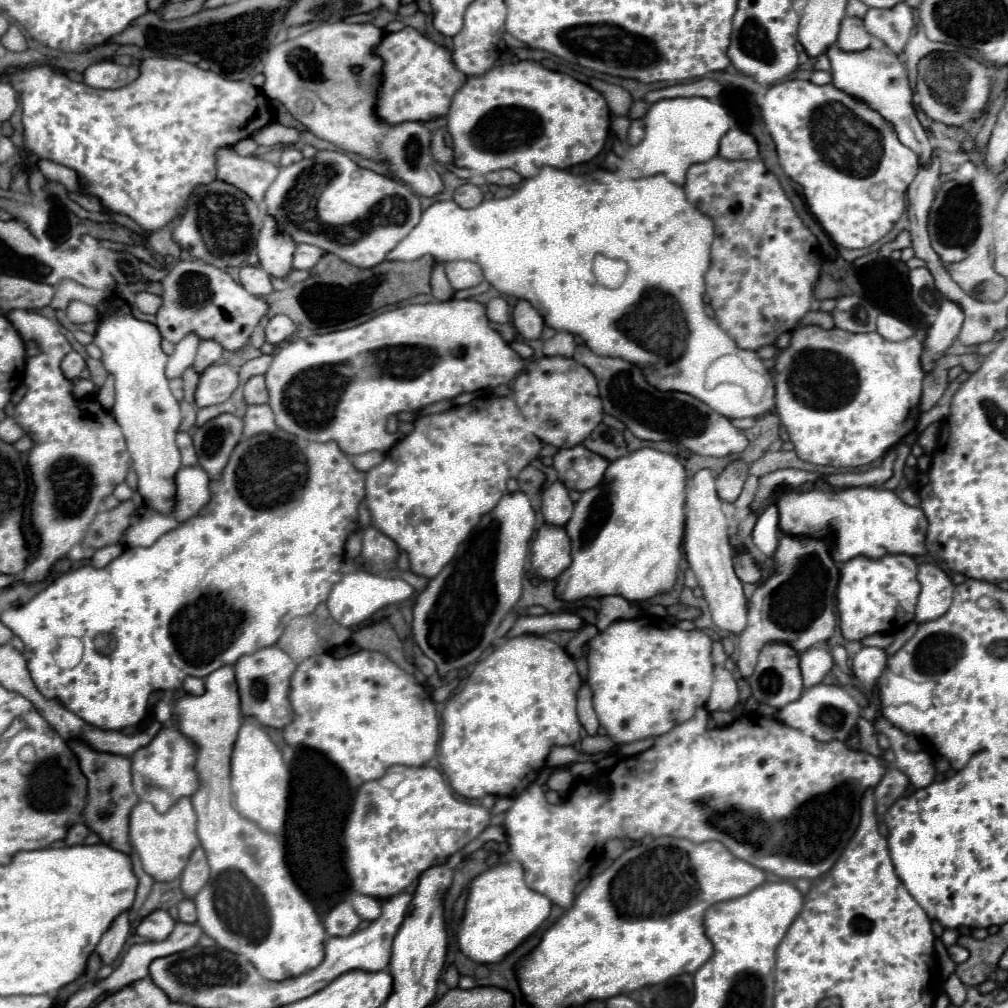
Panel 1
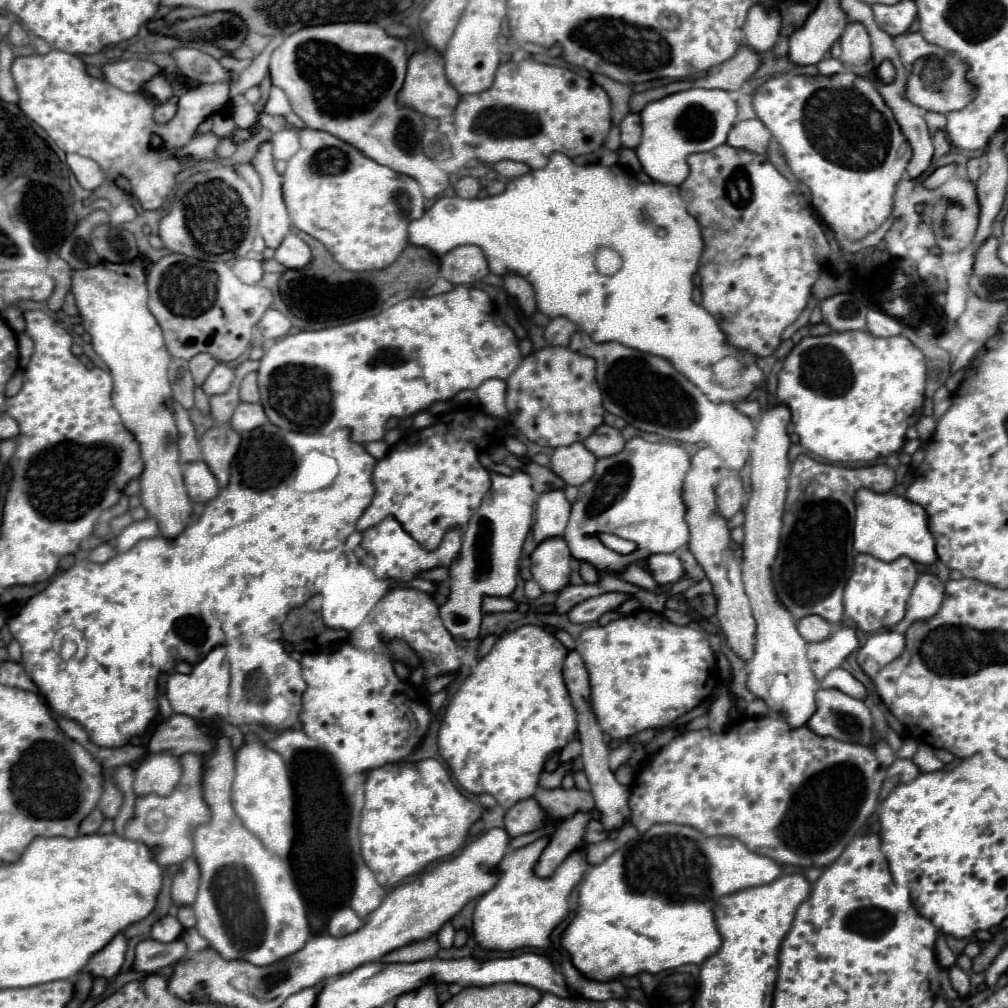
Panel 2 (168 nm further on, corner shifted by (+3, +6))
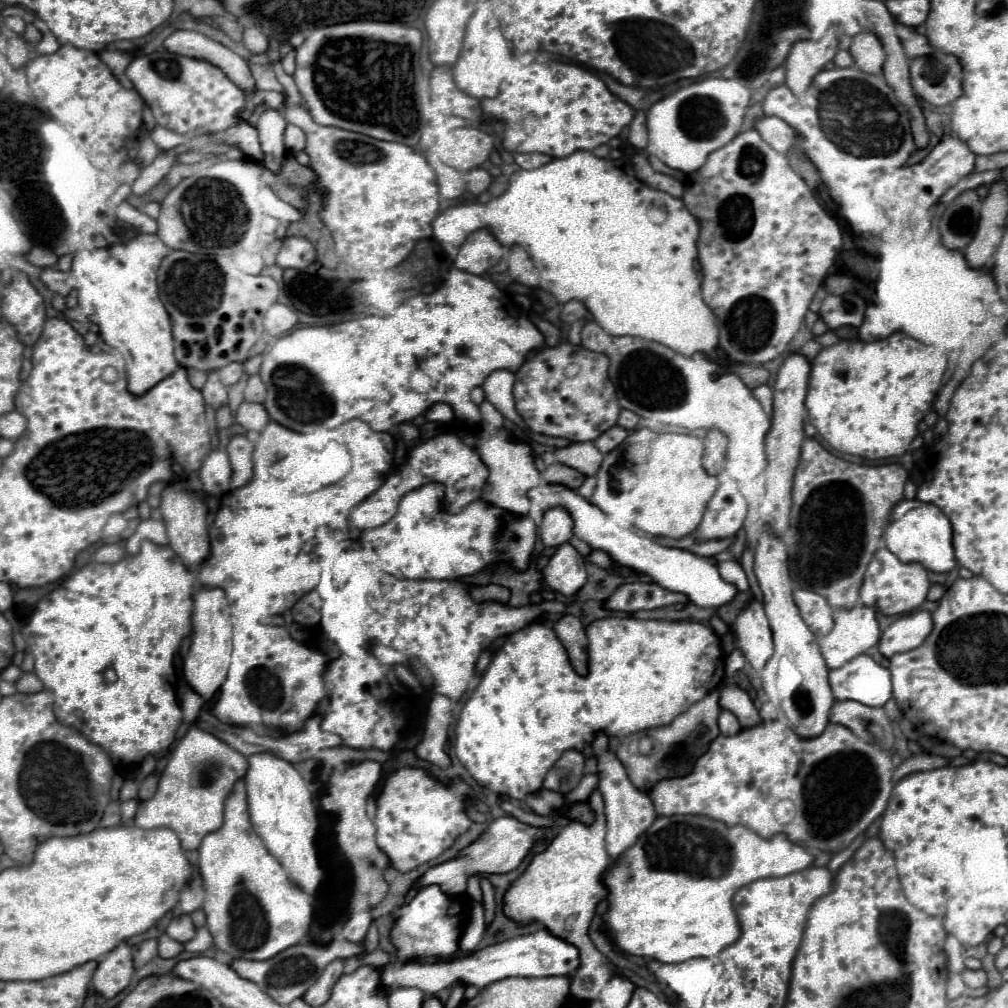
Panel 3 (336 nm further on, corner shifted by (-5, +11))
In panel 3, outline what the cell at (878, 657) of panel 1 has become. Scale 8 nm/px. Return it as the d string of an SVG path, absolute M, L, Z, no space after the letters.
M915 611L909 615L901 615L883 631L877 643L879 653L885 659L889 659L895 653L911 651L925 641L925 637L931 633L931 627L933 627L931 613L927 611Z

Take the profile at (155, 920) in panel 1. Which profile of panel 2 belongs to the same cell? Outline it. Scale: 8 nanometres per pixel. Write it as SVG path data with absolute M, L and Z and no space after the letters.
M165 916L153 924L151 938L159 942L173 942L181 936L181 932L183 932L183 926L179 924L179 920L175 916Z

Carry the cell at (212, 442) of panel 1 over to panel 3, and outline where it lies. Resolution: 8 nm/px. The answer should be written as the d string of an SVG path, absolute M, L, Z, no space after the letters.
M235 435L229 439L227 447L225 447L231 467L233 467L233 477L231 477L231 487L237 489L241 485L245 485L249 481L249 477L253 475L253 443L245 437L245 435Z

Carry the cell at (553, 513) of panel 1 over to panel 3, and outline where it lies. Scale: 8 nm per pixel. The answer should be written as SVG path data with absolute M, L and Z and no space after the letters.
M561 505L547 509L539 533L545 547L557 547L569 541L573 537L573 519L569 517L569 511Z

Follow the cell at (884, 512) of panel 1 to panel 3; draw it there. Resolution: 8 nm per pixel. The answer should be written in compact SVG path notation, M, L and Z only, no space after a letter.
M917 499L899 501L889 515L889 529L885 529L885 547L903 563L921 563L931 571L947 573L955 567L955 555L951 545L951 523L945 513L933 503Z

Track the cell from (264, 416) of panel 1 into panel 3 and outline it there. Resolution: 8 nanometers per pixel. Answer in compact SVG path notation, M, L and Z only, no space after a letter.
M241 403L235 421L247 431L261 431L269 423L269 413L261 403Z

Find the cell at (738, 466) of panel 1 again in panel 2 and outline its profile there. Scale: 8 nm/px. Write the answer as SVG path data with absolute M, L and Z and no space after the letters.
M729 476L723 482L719 482L717 490L717 514L725 520L733 518L743 508L743 484L737 476Z

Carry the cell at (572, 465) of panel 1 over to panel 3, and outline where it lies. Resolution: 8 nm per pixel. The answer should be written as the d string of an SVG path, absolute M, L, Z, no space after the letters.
M571 443L563 449L557 449L555 459L563 465L577 469L585 477L593 477L601 467L603 453L593 443Z

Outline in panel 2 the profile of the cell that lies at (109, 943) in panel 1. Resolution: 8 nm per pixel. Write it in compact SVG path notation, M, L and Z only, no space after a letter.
M117 934L101 952L97 952L85 970L95 976L95 978L105 978L107 984L113 982L117 972L121 970L125 962L125 952L127 952L127 940L123 934Z

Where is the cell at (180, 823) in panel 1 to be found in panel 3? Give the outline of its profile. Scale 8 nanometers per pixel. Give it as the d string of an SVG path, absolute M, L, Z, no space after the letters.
M191 725L187 735L171 753L171 759L161 773L157 793L151 799L139 803L133 823L141 829L173 829L181 841L183 851L193 851L207 833L221 827L223 801L233 783L245 775L245 769L247 759L241 757L241 753L231 749L215 735Z

